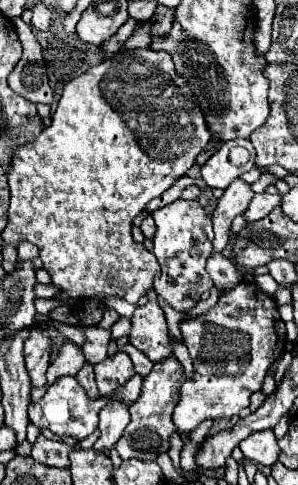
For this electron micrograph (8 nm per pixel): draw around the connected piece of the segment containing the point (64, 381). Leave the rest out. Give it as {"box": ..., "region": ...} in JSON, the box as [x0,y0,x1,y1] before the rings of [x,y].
{"box":[29,376,109,440],"region":[[[63,376],[53,386],[49,386],[47,394],[41,400],[29,404],[29,420],[41,430],[49,428],[59,436],[75,436],[83,440],[97,428],[97,414],[107,404],[107,400],[109,400],[107,396],[89,400],[85,390],[79,386],[79,382],[73,376]]]}

